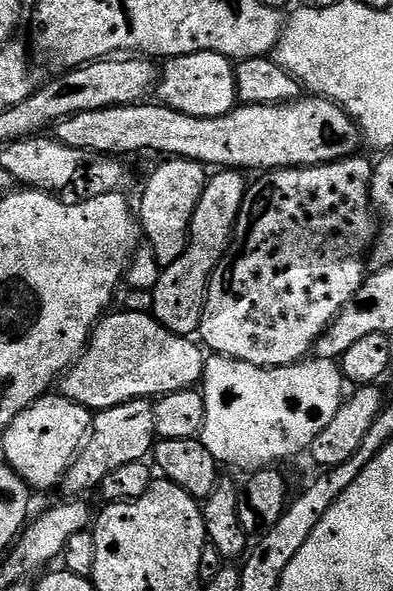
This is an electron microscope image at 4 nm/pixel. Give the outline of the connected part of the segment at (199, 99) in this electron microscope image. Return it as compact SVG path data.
M196 52L169 59L160 70L157 101L188 116L197 118L224 116L239 105L234 68L235 63L231 59L216 52Z

